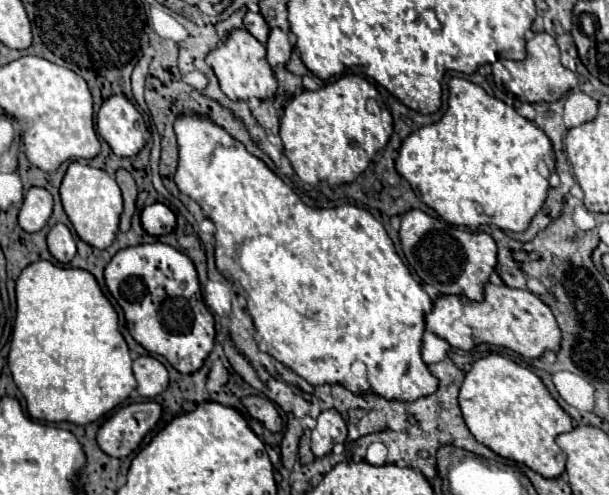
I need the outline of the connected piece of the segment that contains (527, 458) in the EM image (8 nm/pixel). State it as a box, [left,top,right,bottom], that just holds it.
[458,355,574,477]

